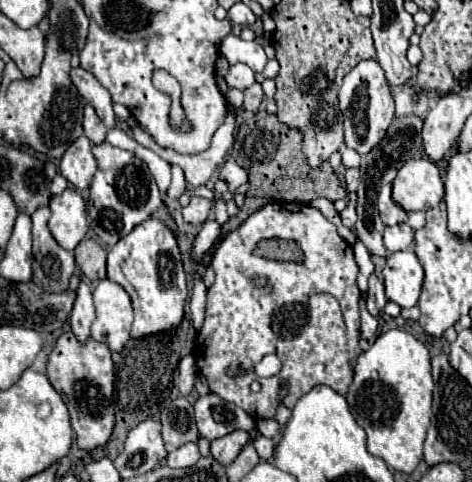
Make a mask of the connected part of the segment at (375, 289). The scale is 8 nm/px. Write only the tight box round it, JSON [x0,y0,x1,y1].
[366,274,388,318]

